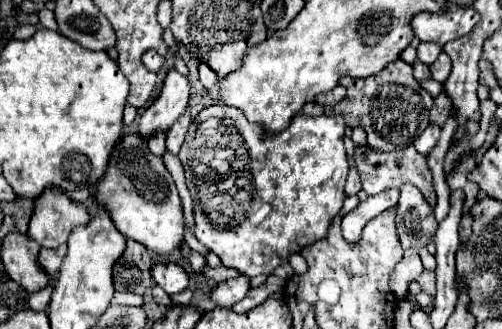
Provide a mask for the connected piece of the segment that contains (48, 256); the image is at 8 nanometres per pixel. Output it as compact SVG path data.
M62 244L58 248L42 248L38 254L38 262L54 278L54 276L58 276L58 268L64 260L64 254L66 254L66 244Z

